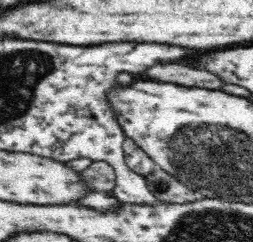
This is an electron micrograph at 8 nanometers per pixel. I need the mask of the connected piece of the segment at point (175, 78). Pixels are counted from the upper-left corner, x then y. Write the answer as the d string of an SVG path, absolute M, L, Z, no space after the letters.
M156 64L144 72L146 78L163 83L182 84L190 88L208 88L208 90L218 90L222 86L222 81L218 76L204 70L192 70L184 64Z

